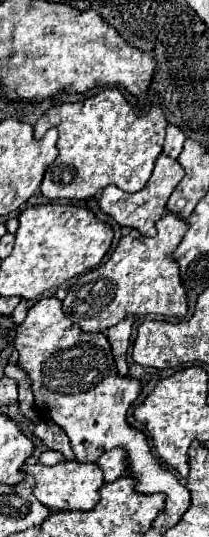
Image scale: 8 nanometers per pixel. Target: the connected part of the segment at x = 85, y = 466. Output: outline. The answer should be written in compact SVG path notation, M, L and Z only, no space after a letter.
M62 461L54 467L44 467L40 463L36 465L24 465L24 473L32 475L36 479L34 495L40 503L50 507L52 511L72 511L82 509L90 511L98 503L98 489L104 485L102 469L96 463L78 463L78 461Z

